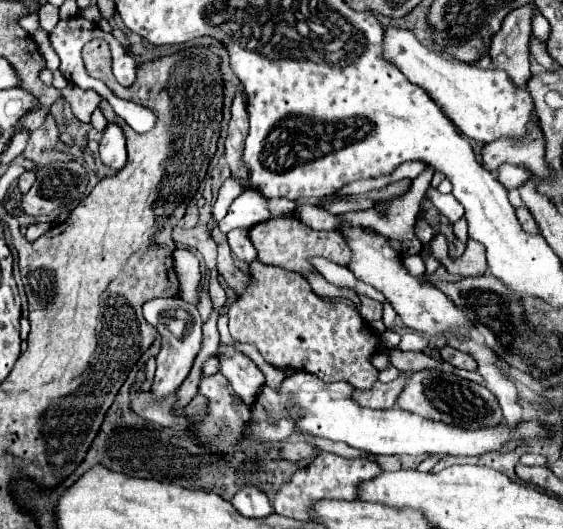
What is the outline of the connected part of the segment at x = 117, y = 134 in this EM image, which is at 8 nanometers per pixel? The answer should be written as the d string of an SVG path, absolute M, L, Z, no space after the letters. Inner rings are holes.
M114 122L104 128L100 140L100 158L114 170L120 170L126 164L126 136L124 130Z

